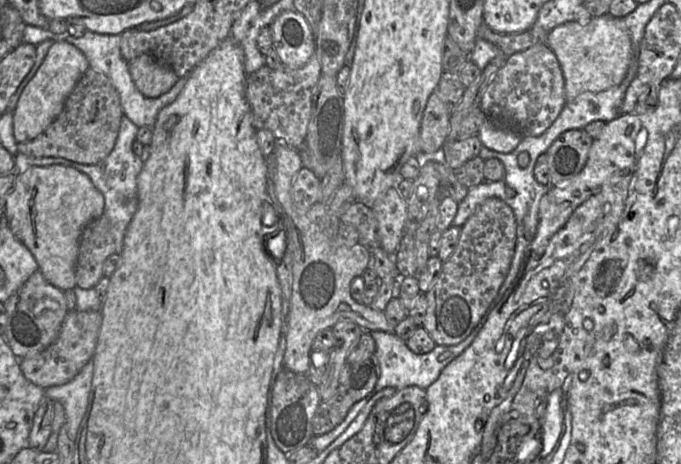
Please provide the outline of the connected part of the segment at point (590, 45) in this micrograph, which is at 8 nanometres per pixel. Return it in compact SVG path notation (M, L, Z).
M608 14L592 18L587 25L561 24L549 32L546 43L560 64L566 101L584 92L599 92L619 85L632 63L633 49L626 25L621 18Z

